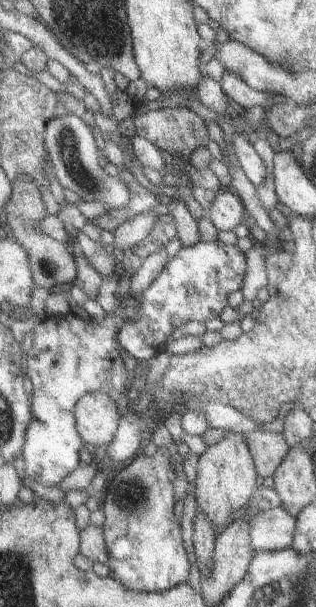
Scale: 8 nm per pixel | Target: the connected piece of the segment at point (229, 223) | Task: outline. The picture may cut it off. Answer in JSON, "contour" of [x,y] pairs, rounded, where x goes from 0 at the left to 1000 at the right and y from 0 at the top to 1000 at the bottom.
{"contour":[[[731,310],[687,318],[658,354],[684,376],[709,382],[763,374],[791,357],[772,328]]]}

